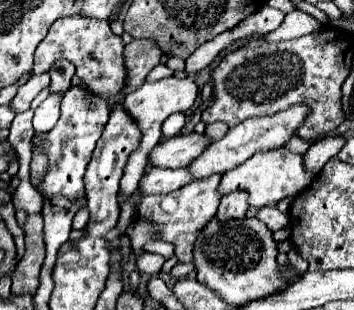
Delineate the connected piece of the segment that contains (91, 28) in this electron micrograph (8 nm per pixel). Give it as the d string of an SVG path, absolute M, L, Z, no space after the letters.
M63 16L55 20L55 24L49 28L49 34L35 50L33 74L49 72L51 64L59 58L73 62L77 68L77 76L97 96L117 94L123 88L123 82L127 78L127 70L123 62L123 42L119 36L111 32L109 22L105 20L95 20L87 16Z

